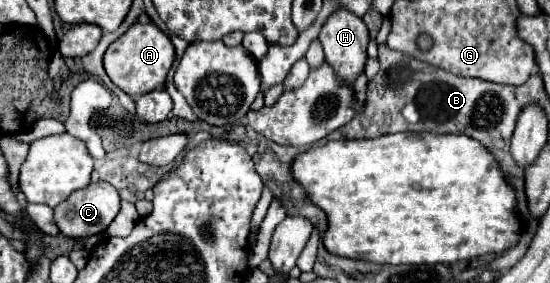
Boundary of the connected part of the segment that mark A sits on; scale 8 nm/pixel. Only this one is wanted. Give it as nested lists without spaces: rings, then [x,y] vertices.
[[[137,22],[121,38],[111,42],[111,46],[103,56],[103,66],[115,86],[119,86],[131,98],[139,98],[141,94],[147,94],[165,82],[173,60],[175,60],[175,48],[169,36],[163,34],[155,24]]]

